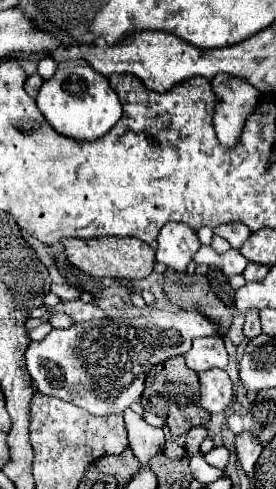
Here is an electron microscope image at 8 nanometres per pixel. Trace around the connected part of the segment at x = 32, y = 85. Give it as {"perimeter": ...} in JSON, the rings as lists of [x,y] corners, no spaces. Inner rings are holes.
{"perimeter":[[[38,73],[30,75],[30,77],[26,79],[26,85],[24,85],[24,87],[26,87],[26,93],[28,93],[32,99],[36,99],[36,95],[38,95],[42,83],[44,83],[44,79],[42,79]]]}

